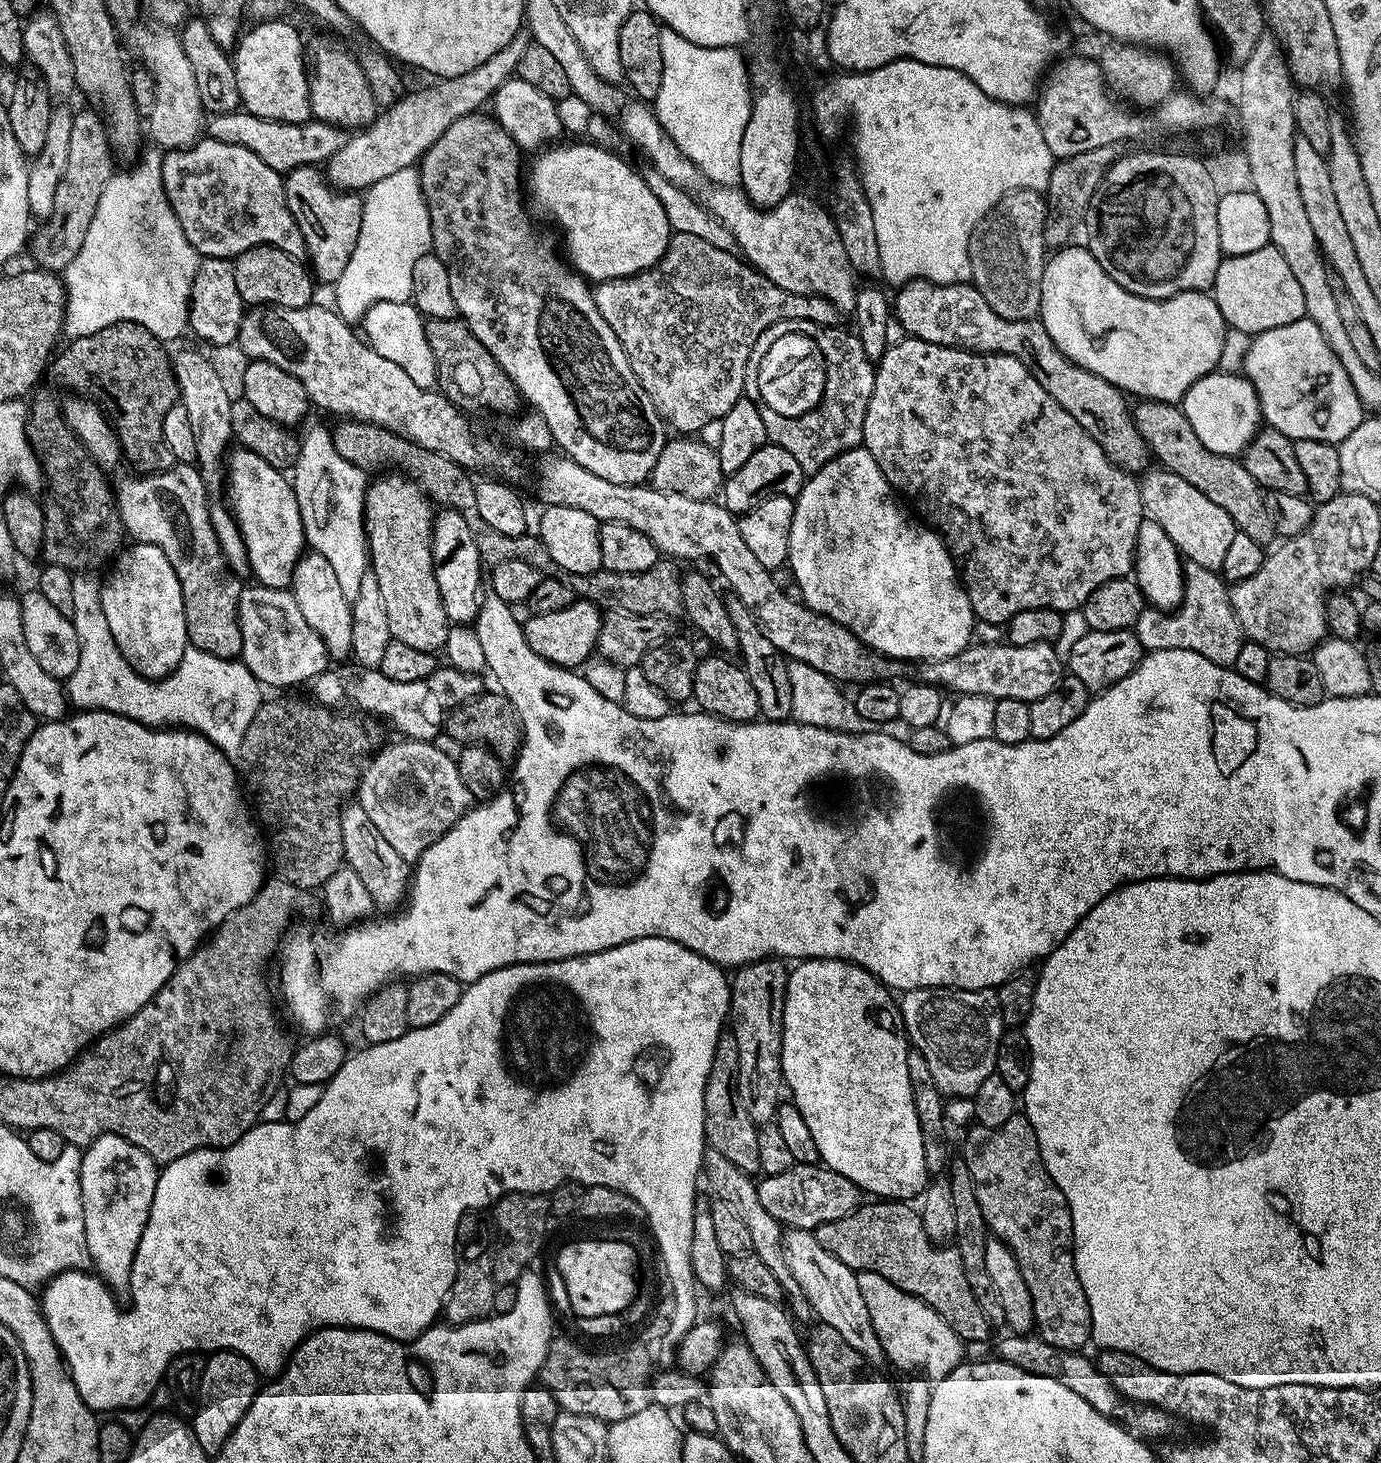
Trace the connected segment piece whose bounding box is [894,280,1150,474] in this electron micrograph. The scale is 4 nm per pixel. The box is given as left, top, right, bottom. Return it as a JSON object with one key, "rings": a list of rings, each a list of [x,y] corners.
{"rings":[[[912,280],[897,292],[900,293],[894,296],[894,320],[895,323],[900,323],[908,331],[905,333],[909,337],[941,344],[947,348],[965,348],[968,352],[989,352],[990,354],[1018,358],[1018,362],[1022,362],[1022,366],[1026,366],[1026,370],[1030,370],[1030,374],[1034,374],[1034,378],[1038,378],[1042,390],[1046,390],[1046,394],[1050,394],[1050,398],[1054,398],[1054,402],[1058,402],[1058,406],[1062,406],[1062,410],[1066,410],[1066,414],[1070,414],[1078,421],[1078,426],[1082,426],[1082,430],[1086,430],[1086,434],[1090,434],[1090,438],[1094,438],[1094,442],[1098,442],[1098,446],[1102,446],[1102,450],[1106,450],[1106,456],[1119,468],[1123,468],[1126,472],[1140,474],[1149,467],[1150,453],[1142,434],[1138,434],[1138,426],[1132,417],[1132,408],[1130,404],[1127,404],[1129,401],[1126,399],[1125,393],[1110,382],[1106,382],[1106,378],[1098,378],[1098,374],[1090,374],[1090,370],[1082,370],[1082,366],[1070,362],[1070,358],[1066,358],[1066,354],[1062,354],[1062,350],[1058,350],[1058,346],[1054,346],[1050,334],[1046,334],[1046,326],[1040,319],[1011,320],[1002,318],[1002,314],[998,314],[992,309],[986,302],[986,298],[982,298],[980,291],[970,282],[966,284],[935,284],[929,280]]]}

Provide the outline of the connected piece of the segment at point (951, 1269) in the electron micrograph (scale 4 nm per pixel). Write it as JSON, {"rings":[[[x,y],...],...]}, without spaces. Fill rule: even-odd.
{"rings":[[[885,1199],[864,1202],[846,1218],[826,1222],[814,1231],[822,1250],[830,1250],[830,1254],[834,1254],[838,1262],[850,1266],[857,1274],[882,1274],[882,1278],[886,1278],[886,1282],[894,1282],[898,1290],[906,1290],[906,1294],[916,1296],[931,1306],[961,1340],[971,1342],[987,1338],[990,1325],[986,1314],[982,1314],[982,1306],[978,1306],[978,1298],[974,1298],[974,1290],[970,1290],[970,1282],[966,1282],[966,1270],[962,1266],[959,1247],[934,1244],[926,1234],[926,1226],[922,1226],[919,1211],[911,1203]]]}

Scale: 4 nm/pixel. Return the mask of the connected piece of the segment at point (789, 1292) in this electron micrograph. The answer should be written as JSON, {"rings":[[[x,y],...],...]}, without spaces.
{"rings":[[[708,1148],[704,1153],[704,1167],[702,1169],[703,1183],[708,1183],[708,1188],[713,1192],[716,1200],[726,1202],[742,1218],[742,1223],[747,1227],[752,1243],[752,1251],[766,1266],[770,1266],[770,1271],[774,1273],[774,1278],[784,1287],[784,1294],[787,1303],[790,1305],[790,1312],[797,1321],[804,1320],[810,1316],[808,1299],[802,1294],[798,1282],[794,1282],[794,1274],[790,1274],[790,1266],[784,1257],[784,1233],[785,1229],[776,1221],[774,1214],[769,1214],[762,1202],[758,1199],[757,1181],[749,1173],[738,1170],[734,1162],[728,1161],[718,1150]]]}

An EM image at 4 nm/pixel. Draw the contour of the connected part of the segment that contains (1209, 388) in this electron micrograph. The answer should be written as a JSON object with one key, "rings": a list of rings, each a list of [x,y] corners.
{"rings":[[[1217,370],[1198,378],[1190,390],[1186,390],[1182,407],[1186,422],[1190,422],[1194,434],[1198,434],[1202,446],[1214,454],[1239,457],[1262,427],[1260,403],[1254,386],[1247,376]]]}

